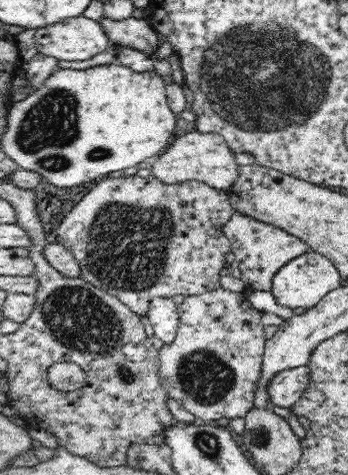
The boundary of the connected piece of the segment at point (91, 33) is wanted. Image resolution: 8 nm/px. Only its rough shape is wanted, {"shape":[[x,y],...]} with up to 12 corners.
{"shape":[[83,16],[35,30],[37,51],[86,61],[112,44]]}

